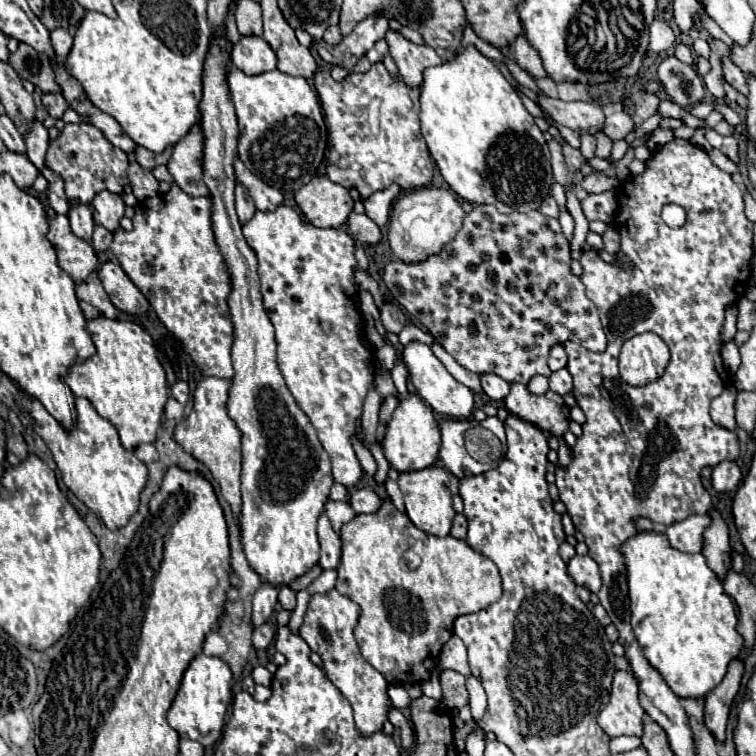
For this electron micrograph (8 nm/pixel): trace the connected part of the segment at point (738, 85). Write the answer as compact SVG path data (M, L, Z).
M724 59L722 67L724 67L724 77L726 77L726 81L728 81L736 91L740 91L742 95L748 95L748 81L746 81L746 75L744 75L734 63L730 63L728 59Z

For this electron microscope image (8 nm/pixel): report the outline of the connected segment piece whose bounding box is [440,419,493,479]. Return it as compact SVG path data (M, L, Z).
M446 419L440 425L442 431L442 445L440 445L440 459L444 467L454 473L458 479L462 475L478 475L482 471L489 471L492 466L482 465L472 459L464 447L464 433L474 427L472 419Z

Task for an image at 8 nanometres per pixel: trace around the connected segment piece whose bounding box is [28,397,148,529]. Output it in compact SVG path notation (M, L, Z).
M28 397L28 401L34 431L50 447L66 487L82 503L86 503L86 507L106 523L106 527L110 529L124 527L138 509L140 491L144 489L148 477L146 465L140 459L136 459L134 453L122 447L118 431L114 431L114 425L108 419L100 417L86 397L76 397L74 401L78 417L72 429L66 429L60 421L56 421L36 397Z

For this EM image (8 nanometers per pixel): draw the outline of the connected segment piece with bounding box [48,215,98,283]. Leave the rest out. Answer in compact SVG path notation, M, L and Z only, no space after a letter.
M56 215L50 219L50 243L58 251L58 265L76 281L86 281L98 269L98 257L88 241L76 237L70 231L66 215Z

